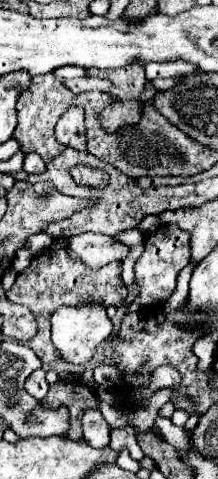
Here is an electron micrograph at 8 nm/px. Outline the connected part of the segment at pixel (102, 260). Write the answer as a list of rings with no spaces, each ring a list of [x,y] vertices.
[[[81,233],[67,239],[71,251],[75,251],[85,265],[99,269],[111,261],[123,261],[129,253],[129,247],[99,233]]]

